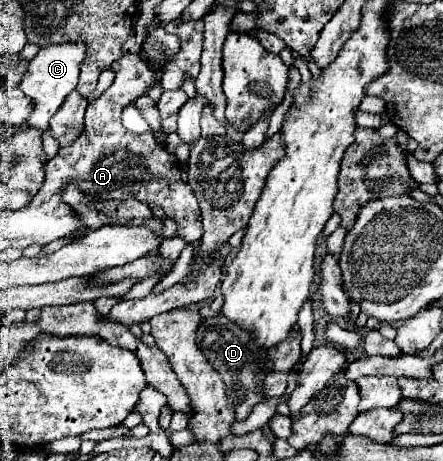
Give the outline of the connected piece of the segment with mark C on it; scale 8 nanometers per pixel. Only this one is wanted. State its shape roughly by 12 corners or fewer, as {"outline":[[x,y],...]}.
{"outline":[[84,41],[46,45],[20,89],[36,103],[30,125],[46,131],[76,89]]}

